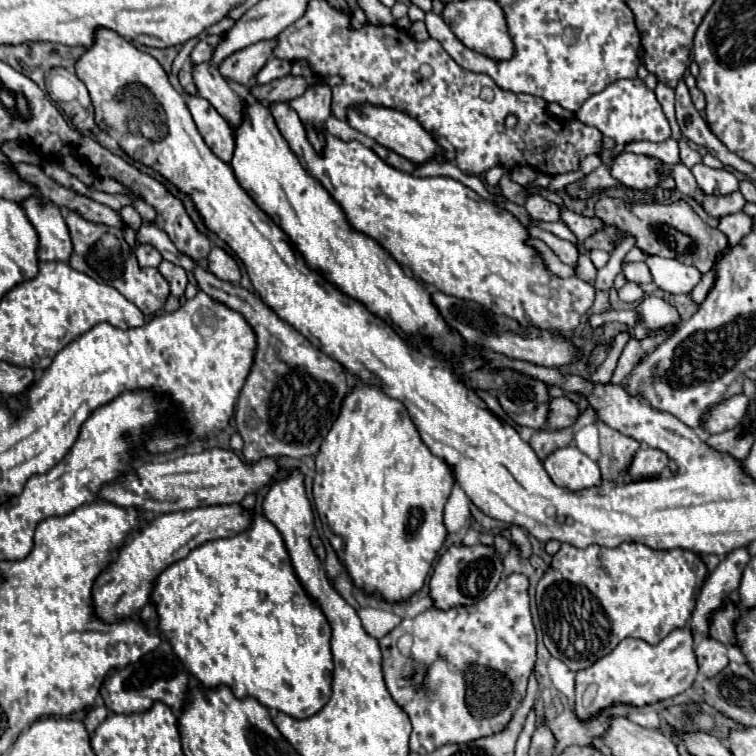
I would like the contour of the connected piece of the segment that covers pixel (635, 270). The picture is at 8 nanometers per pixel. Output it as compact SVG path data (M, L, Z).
M632 262L632 264L626 264L622 272L624 272L624 276L626 276L628 280L638 282L638 284L646 284L646 282L652 280L646 262Z

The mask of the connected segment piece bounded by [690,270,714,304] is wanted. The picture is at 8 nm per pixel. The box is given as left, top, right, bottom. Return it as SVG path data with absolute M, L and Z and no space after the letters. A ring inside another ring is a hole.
M710 270L708 274L704 274L704 276L702 276L702 280L694 286L694 290L690 292L692 302L698 302L698 304L700 304L700 302L706 298L708 290L712 288L712 284L714 284L714 270Z

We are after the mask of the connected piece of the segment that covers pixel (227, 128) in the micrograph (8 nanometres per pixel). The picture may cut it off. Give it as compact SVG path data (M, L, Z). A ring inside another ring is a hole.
M186 96L186 104L208 148L220 160L230 164L236 148L234 128L216 112L216 108L212 108L212 104L208 104L208 100L200 96Z

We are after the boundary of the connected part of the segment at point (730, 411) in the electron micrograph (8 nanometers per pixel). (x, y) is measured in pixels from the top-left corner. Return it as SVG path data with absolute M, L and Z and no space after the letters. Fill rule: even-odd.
M746 394L728 398L724 404L720 404L720 408L712 408L712 412L708 414L708 420L704 420L704 428L710 434L736 428L746 418L748 404L750 404L750 398Z

